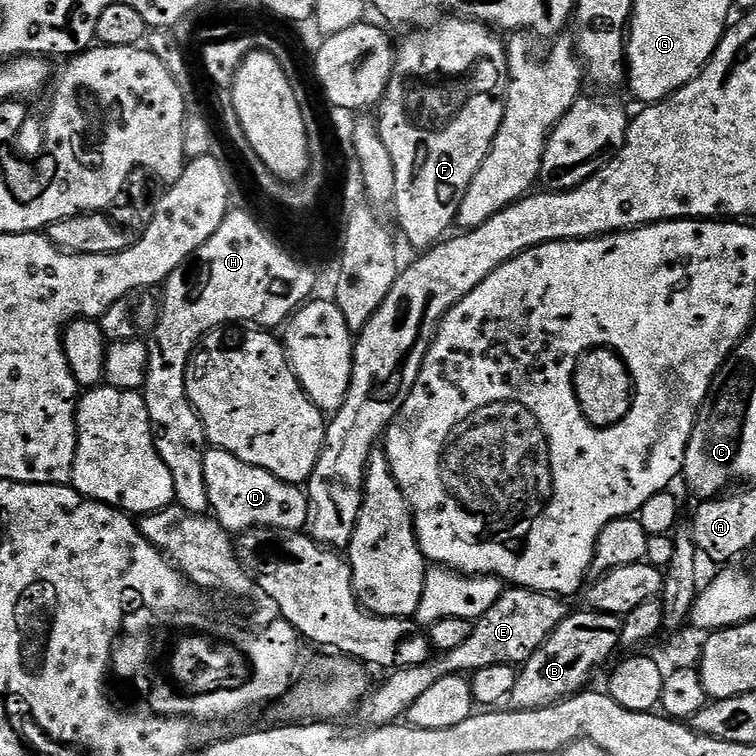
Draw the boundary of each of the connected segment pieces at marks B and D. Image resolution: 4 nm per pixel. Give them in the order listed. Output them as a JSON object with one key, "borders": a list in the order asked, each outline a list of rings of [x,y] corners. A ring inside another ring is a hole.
{"borders":[[[[583,610],[565,615],[564,620],[534,650],[534,654],[517,671],[514,688],[510,695],[511,707],[515,710],[534,710],[557,704],[559,700],[566,700],[569,696],[576,695],[585,687],[584,684],[592,676],[595,668],[600,668],[612,655],[616,648],[621,647],[620,635],[622,634],[623,619],[611,616],[608,612],[593,612]]],[[[209,447],[204,454],[206,494],[211,515],[230,534],[247,532],[249,528],[270,528],[282,532],[298,532],[308,526],[308,493],[299,484],[287,484],[258,466],[250,466],[234,454]]]]}

